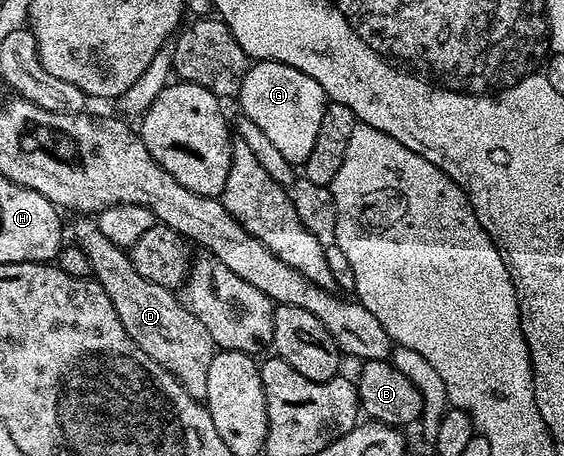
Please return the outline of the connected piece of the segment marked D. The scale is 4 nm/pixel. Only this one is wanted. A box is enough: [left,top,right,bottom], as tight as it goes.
[73,216,216,399]

